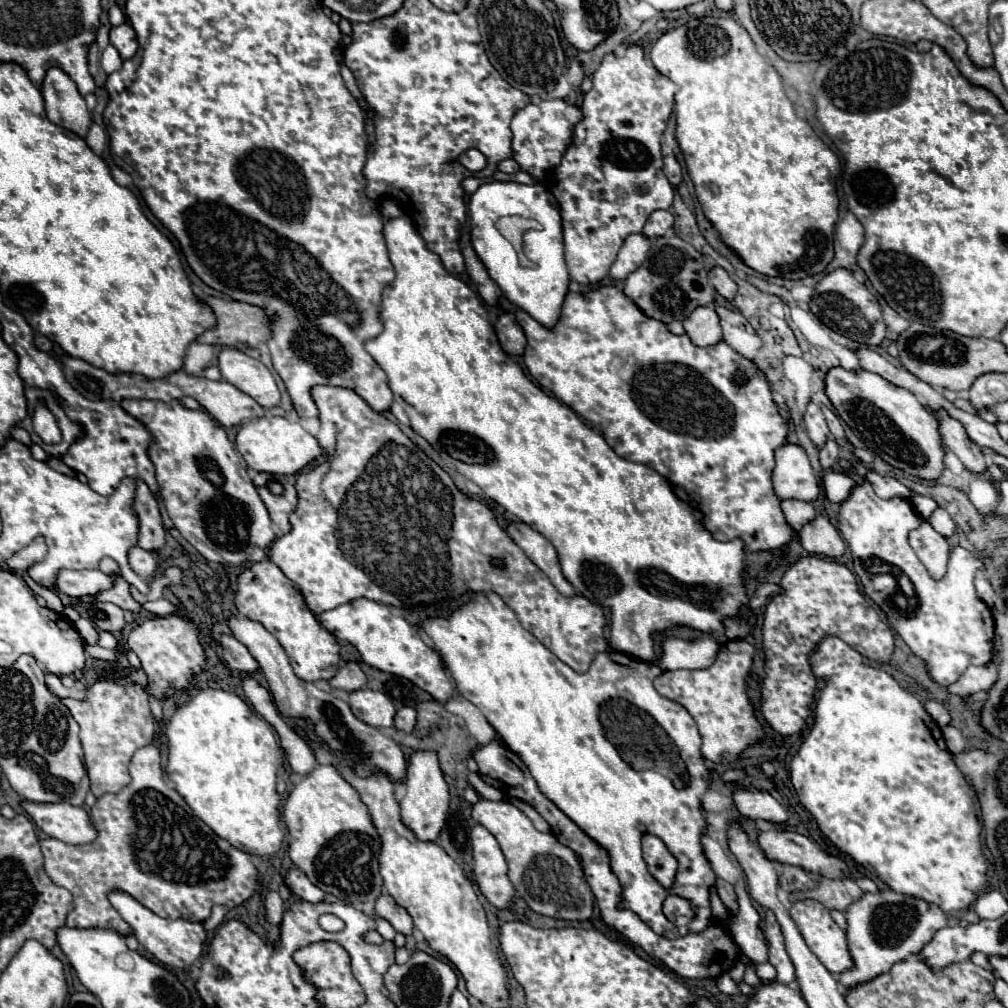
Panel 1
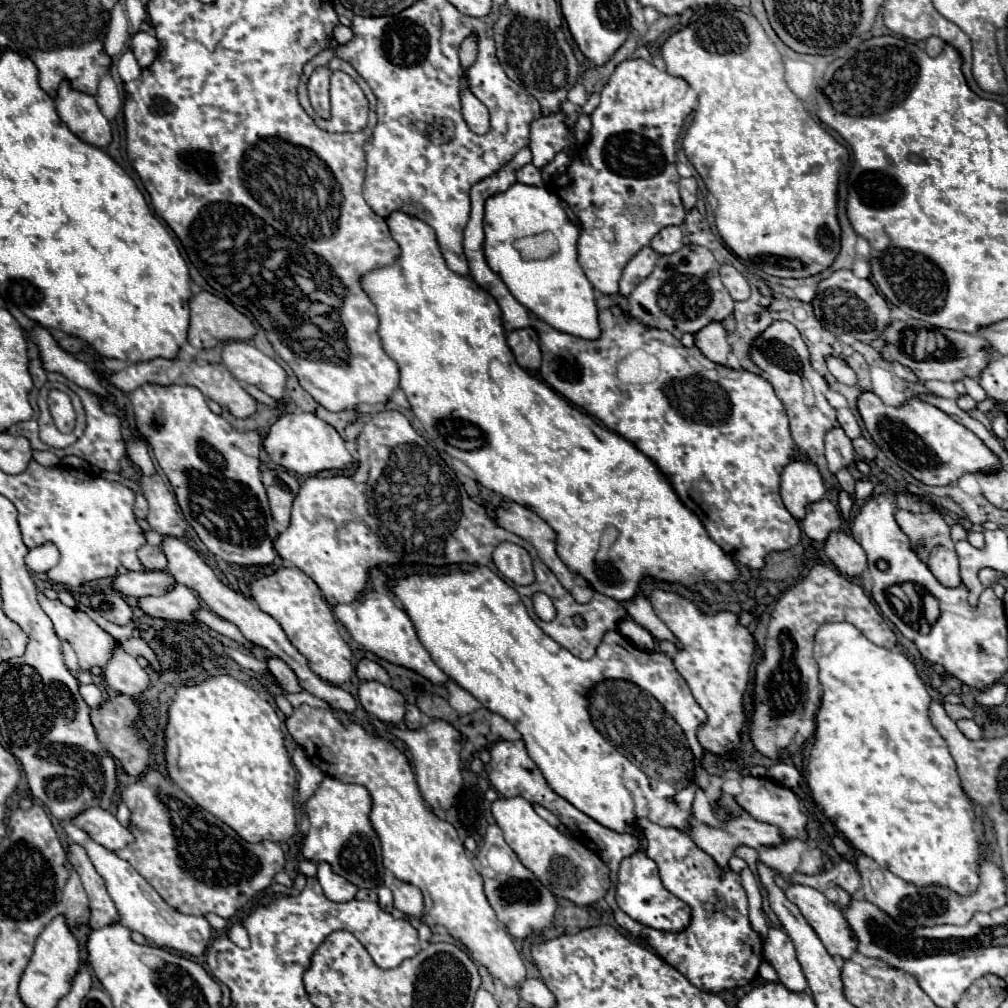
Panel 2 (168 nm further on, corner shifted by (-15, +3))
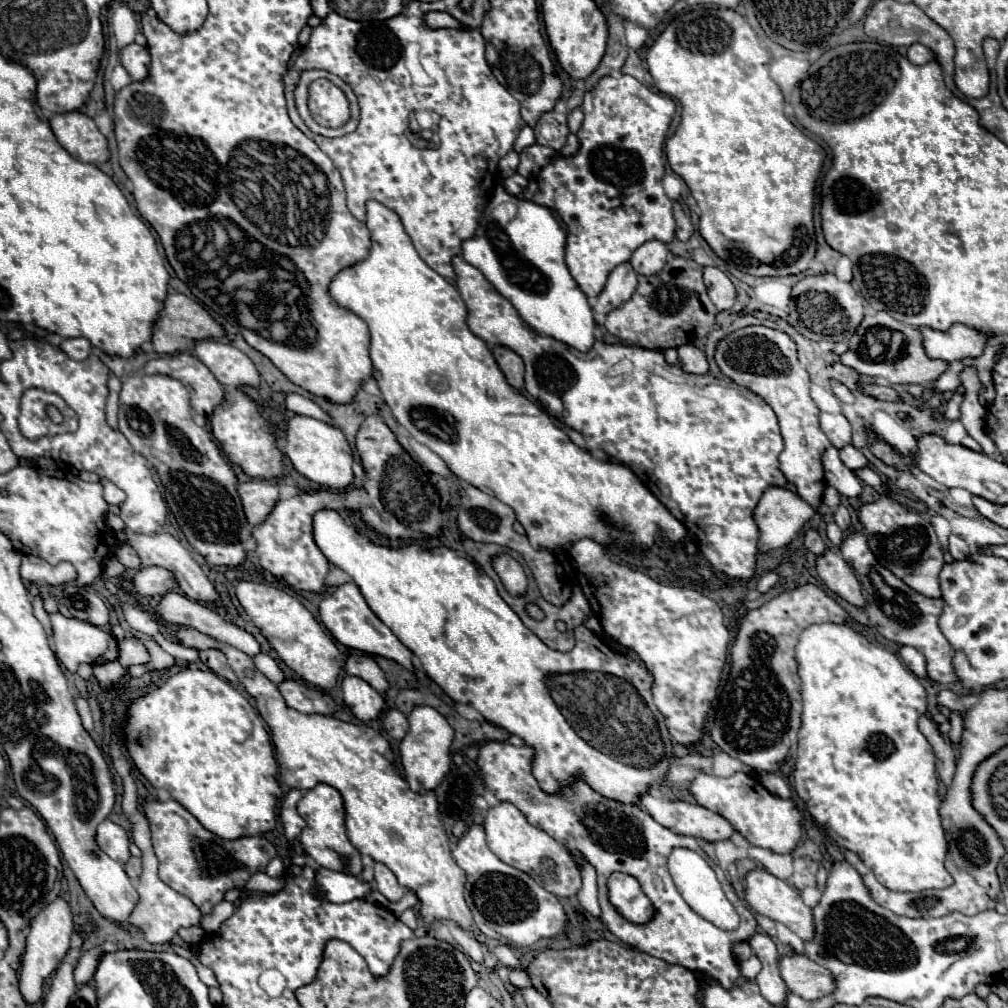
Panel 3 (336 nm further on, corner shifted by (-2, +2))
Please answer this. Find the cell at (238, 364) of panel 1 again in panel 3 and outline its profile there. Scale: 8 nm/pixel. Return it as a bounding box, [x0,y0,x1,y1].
[193,340,259,386]

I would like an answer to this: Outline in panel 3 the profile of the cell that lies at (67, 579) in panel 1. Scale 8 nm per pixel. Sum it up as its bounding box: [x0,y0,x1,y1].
[133,566,177,596]

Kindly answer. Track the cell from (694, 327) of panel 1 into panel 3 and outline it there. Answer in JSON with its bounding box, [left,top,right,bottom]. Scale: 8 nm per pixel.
[677,344,709,374]

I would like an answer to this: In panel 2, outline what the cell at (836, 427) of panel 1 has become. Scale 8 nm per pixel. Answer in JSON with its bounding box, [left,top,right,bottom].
[838,409,860,439]

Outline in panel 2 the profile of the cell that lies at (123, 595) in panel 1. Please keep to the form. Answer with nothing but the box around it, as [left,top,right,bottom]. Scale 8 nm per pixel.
[138,583,198,621]

